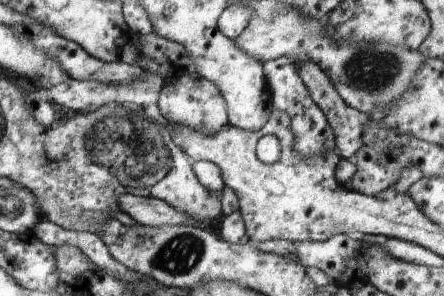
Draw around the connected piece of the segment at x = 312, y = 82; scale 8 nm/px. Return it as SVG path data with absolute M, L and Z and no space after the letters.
M296 62L301 73L301 79L309 89L309 93L317 107L324 113L329 127L333 130L333 137L335 138L335 148L340 154L341 158L353 160L355 154L362 147L361 134L364 125L364 116L362 113L348 106L337 93L336 87L330 82L329 75L325 73L316 63L313 62Z

